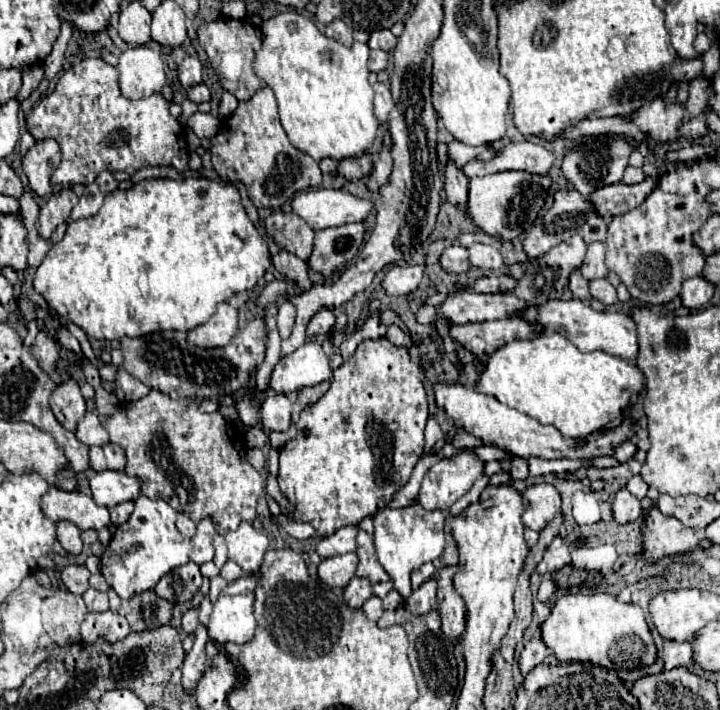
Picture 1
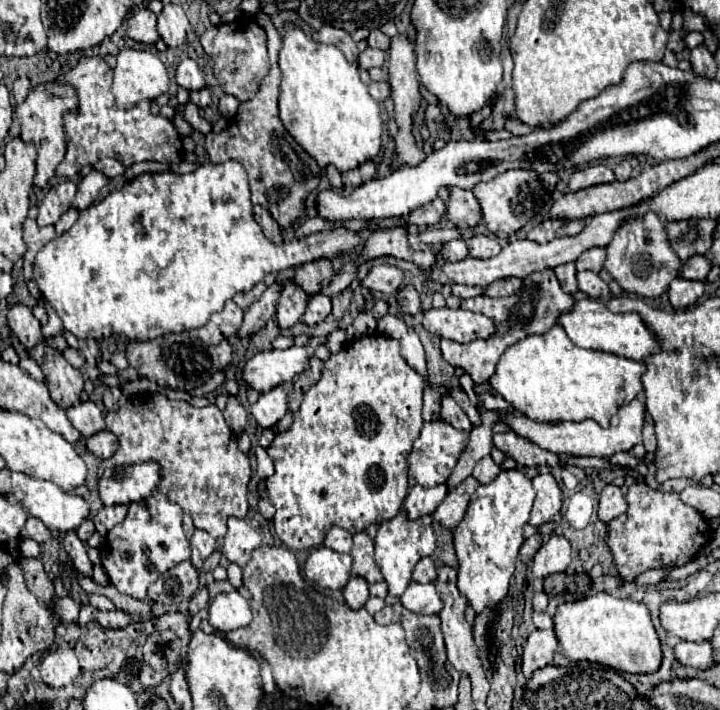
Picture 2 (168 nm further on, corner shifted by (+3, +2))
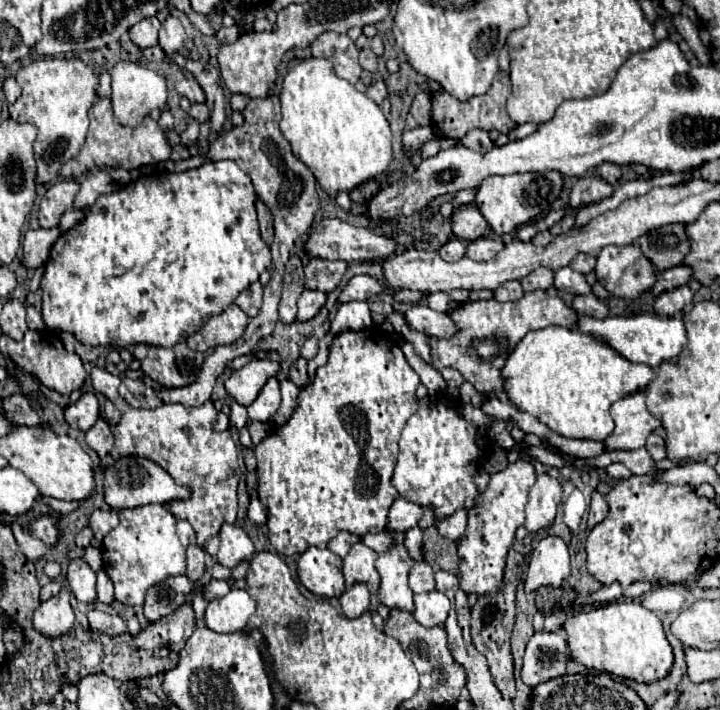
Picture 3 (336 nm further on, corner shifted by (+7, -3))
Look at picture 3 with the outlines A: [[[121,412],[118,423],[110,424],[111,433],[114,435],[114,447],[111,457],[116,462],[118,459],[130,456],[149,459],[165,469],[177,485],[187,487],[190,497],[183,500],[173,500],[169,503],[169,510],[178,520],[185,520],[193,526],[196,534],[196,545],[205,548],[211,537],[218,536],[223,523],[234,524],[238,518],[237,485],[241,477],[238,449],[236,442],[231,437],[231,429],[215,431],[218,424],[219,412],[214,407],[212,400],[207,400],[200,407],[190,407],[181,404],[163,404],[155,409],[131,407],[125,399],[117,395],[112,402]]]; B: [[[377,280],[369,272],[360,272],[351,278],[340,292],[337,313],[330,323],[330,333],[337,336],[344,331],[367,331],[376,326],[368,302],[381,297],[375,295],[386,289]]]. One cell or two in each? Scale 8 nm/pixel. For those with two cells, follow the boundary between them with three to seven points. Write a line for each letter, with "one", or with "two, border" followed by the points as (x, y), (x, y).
A: one
B: two, border (367, 302), (364, 300), (349, 300), (339, 303)

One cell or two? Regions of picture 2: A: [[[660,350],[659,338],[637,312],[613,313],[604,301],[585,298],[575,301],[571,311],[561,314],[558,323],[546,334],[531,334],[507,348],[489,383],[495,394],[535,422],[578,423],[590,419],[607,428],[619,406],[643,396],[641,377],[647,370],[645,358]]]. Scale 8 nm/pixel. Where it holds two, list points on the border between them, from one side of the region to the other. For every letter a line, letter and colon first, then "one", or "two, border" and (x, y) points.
A: two, border (558, 322), (568, 337), (580, 347), (601, 349), (623, 357), (643, 361)

